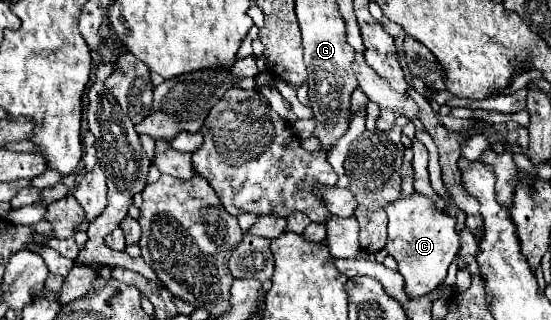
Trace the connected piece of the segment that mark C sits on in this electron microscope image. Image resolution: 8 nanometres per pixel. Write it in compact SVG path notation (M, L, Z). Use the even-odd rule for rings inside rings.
M411 193L385 207L389 217L387 251L397 259L397 269L405 277L405 293L409 297L423 297L431 293L445 277L453 257L459 253L459 233L455 231L455 217L441 213L423 193Z

